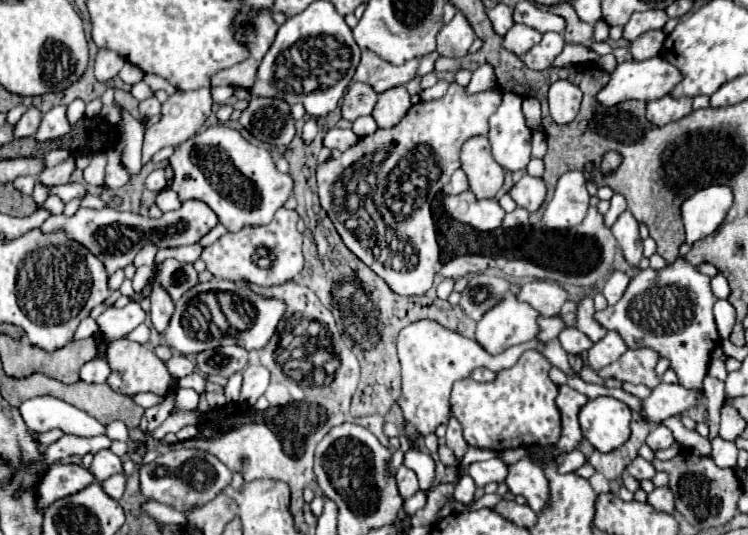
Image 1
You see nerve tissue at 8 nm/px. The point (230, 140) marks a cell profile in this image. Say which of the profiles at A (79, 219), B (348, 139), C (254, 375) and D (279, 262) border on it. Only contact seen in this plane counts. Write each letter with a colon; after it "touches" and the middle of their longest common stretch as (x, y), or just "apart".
A: touches (207, 205)
B: apart
C: apart
D: touches (256, 224)

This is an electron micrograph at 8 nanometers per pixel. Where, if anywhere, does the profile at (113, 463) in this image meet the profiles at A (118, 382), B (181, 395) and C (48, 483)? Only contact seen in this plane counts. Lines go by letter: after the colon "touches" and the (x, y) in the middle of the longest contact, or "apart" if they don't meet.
A: apart
B: apart
C: touches (91, 474)

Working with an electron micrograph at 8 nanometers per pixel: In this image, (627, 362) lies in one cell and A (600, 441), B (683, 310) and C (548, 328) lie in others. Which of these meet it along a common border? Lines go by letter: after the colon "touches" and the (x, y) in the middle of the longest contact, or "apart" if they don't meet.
A: apart
B: touches (646, 347)
C: apart

